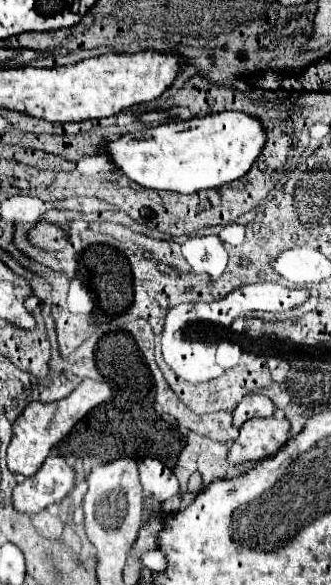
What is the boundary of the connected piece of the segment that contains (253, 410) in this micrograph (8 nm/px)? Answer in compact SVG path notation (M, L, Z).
M249 393L245 399L241 399L237 409L233 411L233 425L241 427L241 423L253 417L271 417L273 411L275 411L275 405L269 397L259 393Z

